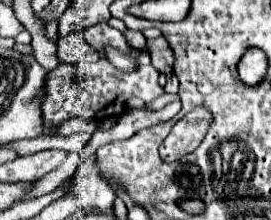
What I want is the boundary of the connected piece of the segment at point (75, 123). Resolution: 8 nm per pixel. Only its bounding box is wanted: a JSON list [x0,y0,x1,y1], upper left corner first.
[57,118,97,136]

